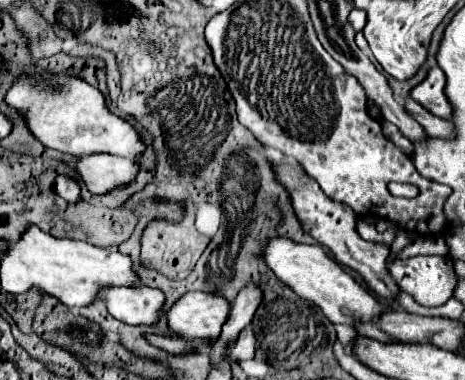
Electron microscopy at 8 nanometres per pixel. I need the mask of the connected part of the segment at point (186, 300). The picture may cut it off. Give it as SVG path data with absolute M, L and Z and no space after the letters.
M194 291L186 293L168 311L168 325L172 331L182 333L197 343L208 341L200 348L202 354L209 355L212 343L220 337L222 325L230 315L230 301L218 293Z

